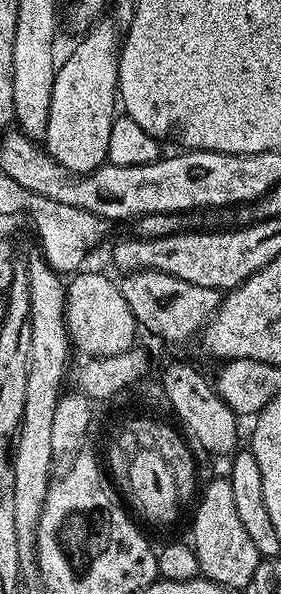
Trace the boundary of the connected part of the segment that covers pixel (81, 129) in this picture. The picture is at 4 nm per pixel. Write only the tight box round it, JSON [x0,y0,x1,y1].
[45,17,121,175]

